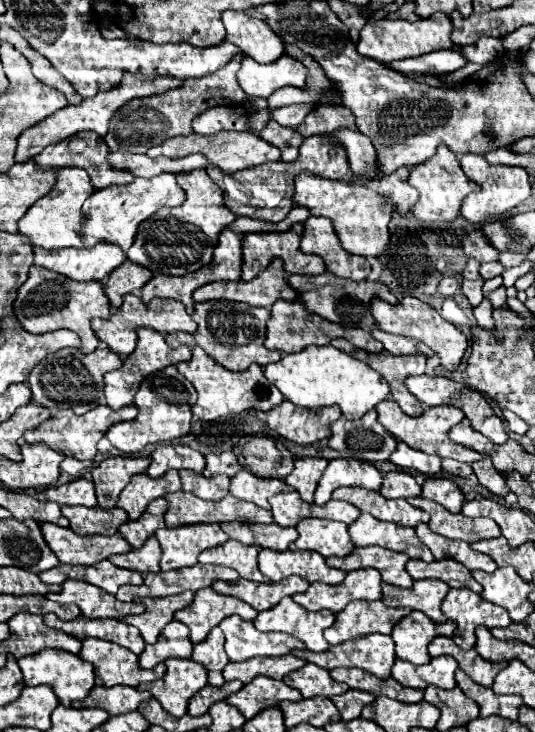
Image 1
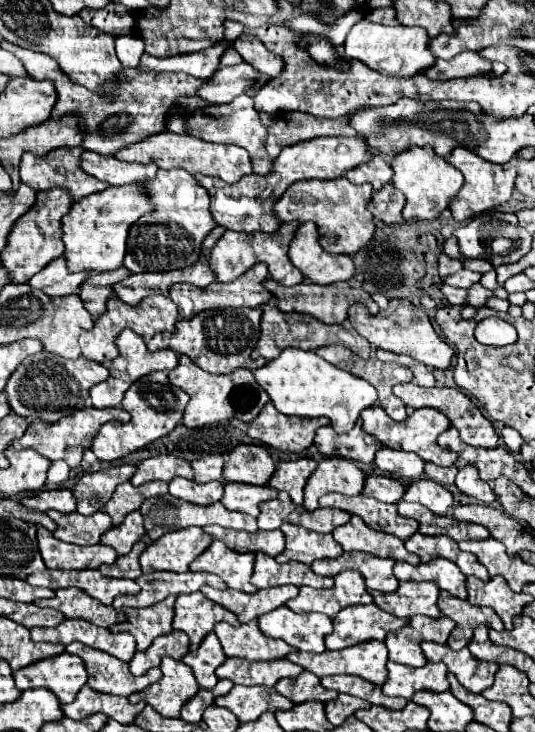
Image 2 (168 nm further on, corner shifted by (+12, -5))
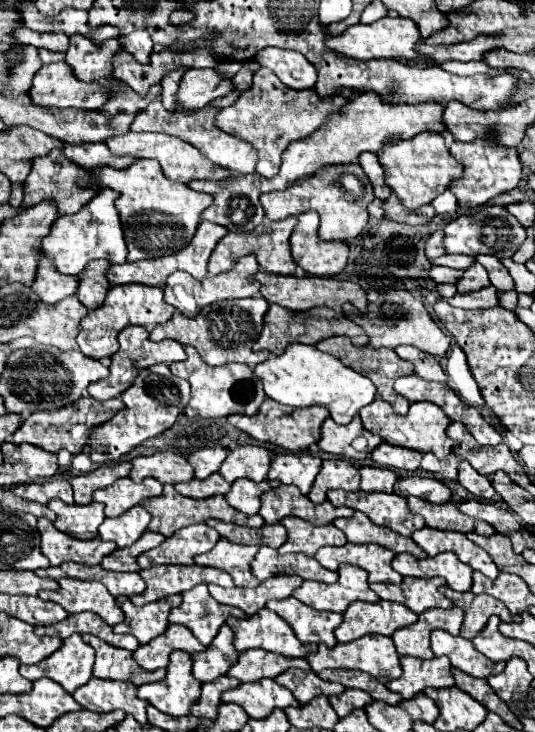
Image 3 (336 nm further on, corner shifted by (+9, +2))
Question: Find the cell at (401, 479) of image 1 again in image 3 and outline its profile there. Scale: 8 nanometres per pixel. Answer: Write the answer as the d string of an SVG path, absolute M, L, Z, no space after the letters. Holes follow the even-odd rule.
M361 467L361 491L381 491L393 493L393 485L397 483L397 473L383 467Z

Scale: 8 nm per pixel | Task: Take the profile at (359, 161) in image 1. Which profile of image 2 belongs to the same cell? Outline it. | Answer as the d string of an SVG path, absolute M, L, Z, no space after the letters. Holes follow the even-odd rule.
M372 154L372 158L352 170L346 172L346 178L354 184L372 184L374 190L382 188L386 182L392 180L392 168L388 162L384 162L384 158L380 154Z

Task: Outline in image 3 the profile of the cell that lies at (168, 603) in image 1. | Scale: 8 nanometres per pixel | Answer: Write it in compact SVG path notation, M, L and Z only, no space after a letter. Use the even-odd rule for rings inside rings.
M117 597L117 603L125 613L125 621L113 627L115 633L131 633L139 639L139 643L149 643L157 635L165 633L169 625L167 615L171 611L169 599L147 603L143 607L133 605L127 597Z

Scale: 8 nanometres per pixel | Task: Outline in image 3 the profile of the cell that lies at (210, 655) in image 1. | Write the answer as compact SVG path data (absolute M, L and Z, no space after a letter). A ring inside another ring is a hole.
M223 625L211 645L203 651L193 655L193 675L201 683L211 683L217 677L225 675L231 665L237 663L239 651L233 647L233 631L229 625Z

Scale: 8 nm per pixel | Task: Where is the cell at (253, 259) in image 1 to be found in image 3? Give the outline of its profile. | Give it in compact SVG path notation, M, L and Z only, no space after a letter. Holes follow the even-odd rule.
M287 217L283 221L263 221L259 227L255 227L249 233L227 233L215 245L215 249L211 253L211 259L209 259L209 265L207 265L207 271L211 275L219 275L219 273L229 271L233 267L233 263L237 263L239 257L255 255L257 261L259 261L259 267L263 271L275 273L275 275L293 275L295 273L295 263L293 263L293 257L291 257L291 251L289 251L289 237L293 233L295 223L297 223L297 217ZM285 269L293 269L293 273L285 271Z

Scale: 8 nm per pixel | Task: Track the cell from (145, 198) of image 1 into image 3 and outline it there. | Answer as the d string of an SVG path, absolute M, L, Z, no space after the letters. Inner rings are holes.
M101 189L81 211L57 217L49 235L41 243L41 255L49 257L61 275L73 275L73 277L77 277L79 271L83 271L83 267L93 259L125 263L127 247L123 241L119 213L115 211L115 191Z

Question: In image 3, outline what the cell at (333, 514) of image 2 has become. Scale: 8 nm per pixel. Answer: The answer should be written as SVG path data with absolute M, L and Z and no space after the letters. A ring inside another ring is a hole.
M279 485L277 489L269 489L263 493L259 515L265 519L265 523L279 523L287 515L301 517L303 521L309 521L313 525L327 525L333 523L337 517L351 517L355 511L349 507L335 507L329 501L315 505L309 501L307 495L303 495L297 487L285 487Z

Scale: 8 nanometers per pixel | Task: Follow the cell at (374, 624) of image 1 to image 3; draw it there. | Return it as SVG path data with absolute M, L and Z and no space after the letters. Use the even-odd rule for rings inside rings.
M355 601L351 603L343 617L345 617L343 623L335 631L337 641L341 643L355 641L367 633L393 635L397 629L409 627L417 621L417 615L411 609L391 601L379 603Z

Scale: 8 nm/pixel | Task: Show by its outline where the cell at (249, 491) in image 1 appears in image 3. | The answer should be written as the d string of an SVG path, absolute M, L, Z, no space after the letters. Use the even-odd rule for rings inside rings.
M237 479L233 485L231 485L231 491L225 495L227 503L245 513L245 515L255 515L259 511L259 497L269 491L273 485L271 481L261 481L261 483L255 483L251 479Z

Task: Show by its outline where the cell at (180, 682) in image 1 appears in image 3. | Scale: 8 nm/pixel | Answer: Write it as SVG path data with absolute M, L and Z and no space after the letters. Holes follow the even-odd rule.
M173 651L167 677L157 683L141 685L139 699L151 703L167 715L189 715L191 705L197 703L201 695L201 683L193 677L191 665L193 661L187 651Z

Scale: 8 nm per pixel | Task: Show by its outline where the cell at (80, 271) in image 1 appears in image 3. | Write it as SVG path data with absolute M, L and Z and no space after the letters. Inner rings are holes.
M39 259L37 271L35 271L35 281L31 289L39 295L39 299L47 305L53 305L69 295L75 295L77 279L67 277L67 275L57 275L55 267L47 263L47 259Z

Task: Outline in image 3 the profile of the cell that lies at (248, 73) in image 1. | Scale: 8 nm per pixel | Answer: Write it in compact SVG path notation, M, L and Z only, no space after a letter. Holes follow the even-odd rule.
M189 69L179 83L177 91L177 111L195 113L209 105L213 99L219 99L221 95L227 95L227 91L233 91L233 83L229 79L221 79L213 69Z

